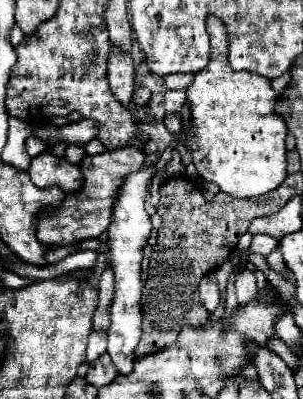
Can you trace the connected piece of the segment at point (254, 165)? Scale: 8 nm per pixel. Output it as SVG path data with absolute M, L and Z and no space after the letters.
M209 17L209 35L211 35L211 61L207 69L201 69L193 75L193 83L185 89L187 105L191 109L189 129L187 129L187 147L193 153L193 165L205 181L213 181L219 185L223 193L233 197L259 197L275 187L279 187L285 179L285 135L287 127L279 113L275 113L273 103L277 93L271 89L269 79L249 71L233 71L227 63L227 33L219 19Z

